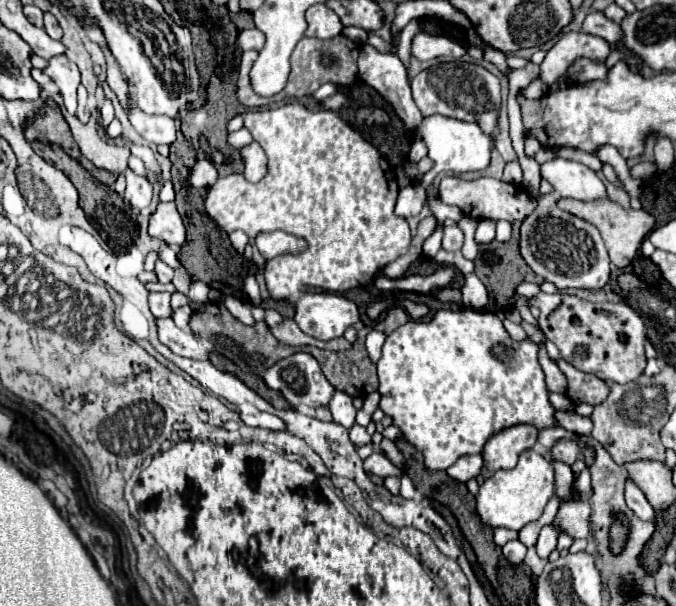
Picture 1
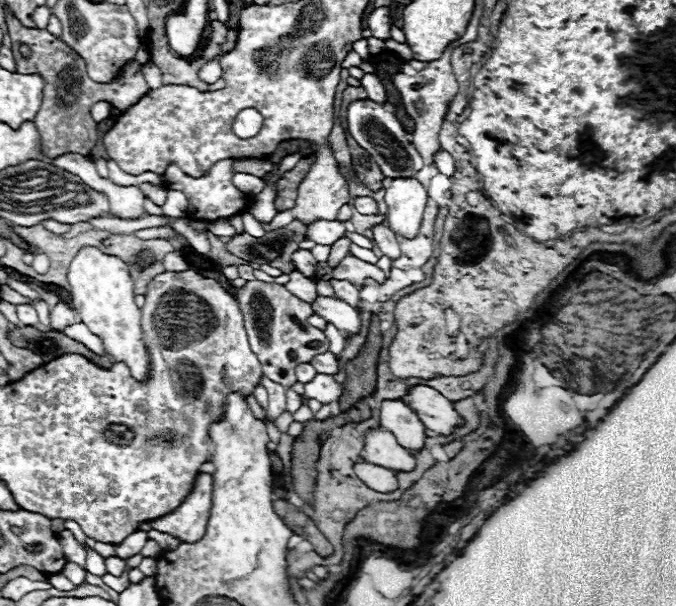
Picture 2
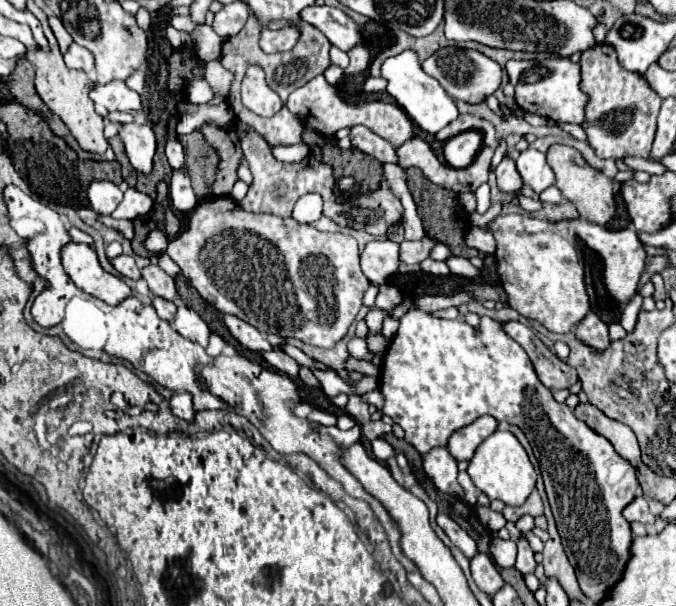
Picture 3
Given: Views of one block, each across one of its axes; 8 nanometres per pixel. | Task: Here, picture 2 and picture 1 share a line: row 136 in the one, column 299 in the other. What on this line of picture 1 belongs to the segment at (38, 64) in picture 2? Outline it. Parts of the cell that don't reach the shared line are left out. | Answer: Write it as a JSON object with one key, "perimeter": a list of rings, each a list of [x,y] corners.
{"perimeter":[[[340,34],[336,38],[330,40],[320,40],[320,38],[302,38],[290,58],[290,76],[288,76],[288,84],[286,90],[282,90],[280,94],[276,94],[276,102],[284,100],[284,98],[300,98],[300,96],[308,96],[314,94],[316,88],[320,88],[326,82],[332,84],[342,84],[348,86],[358,78],[358,60],[360,54],[360,44],[350,40],[348,36]]]}

